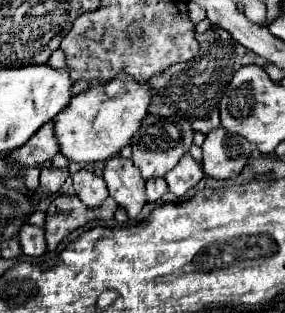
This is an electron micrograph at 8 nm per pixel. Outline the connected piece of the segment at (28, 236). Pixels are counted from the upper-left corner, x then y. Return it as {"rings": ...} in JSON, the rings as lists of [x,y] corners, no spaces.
{"rings":[[[26,223],[20,233],[18,233],[22,251],[30,257],[40,257],[46,253],[46,239],[44,239],[44,229]]]}

